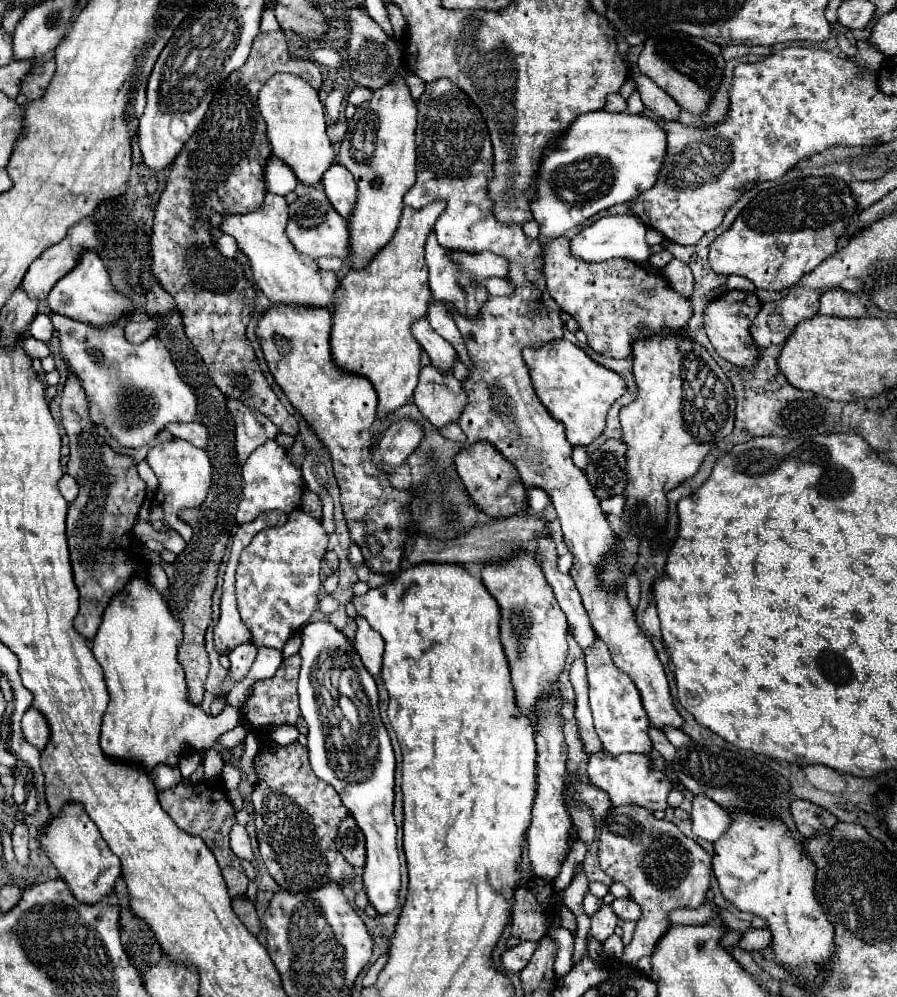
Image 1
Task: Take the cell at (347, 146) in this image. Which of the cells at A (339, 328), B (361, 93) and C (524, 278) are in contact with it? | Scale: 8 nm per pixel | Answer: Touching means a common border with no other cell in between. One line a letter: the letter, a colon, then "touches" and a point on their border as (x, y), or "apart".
A: touches (384, 245)
B: touches (367, 100)
C: touches (416, 154)

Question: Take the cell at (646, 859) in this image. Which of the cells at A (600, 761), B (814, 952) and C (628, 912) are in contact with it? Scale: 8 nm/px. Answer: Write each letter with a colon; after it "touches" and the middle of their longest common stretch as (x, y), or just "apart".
A: touches (634, 804)
B: touches (712, 865)
C: touches (637, 905)

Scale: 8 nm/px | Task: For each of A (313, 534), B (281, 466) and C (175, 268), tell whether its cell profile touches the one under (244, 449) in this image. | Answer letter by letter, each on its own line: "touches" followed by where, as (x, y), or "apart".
A: apart
B: touches (256, 448)
C: touches (258, 413)

